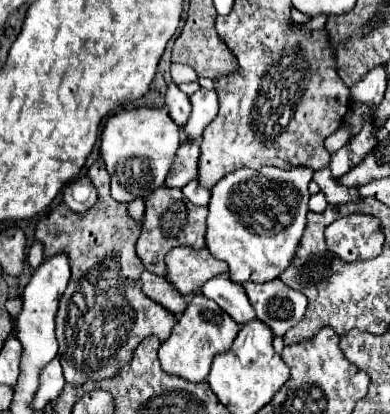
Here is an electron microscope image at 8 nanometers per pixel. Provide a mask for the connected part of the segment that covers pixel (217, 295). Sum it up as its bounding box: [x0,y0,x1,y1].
[201,274,255,326]

